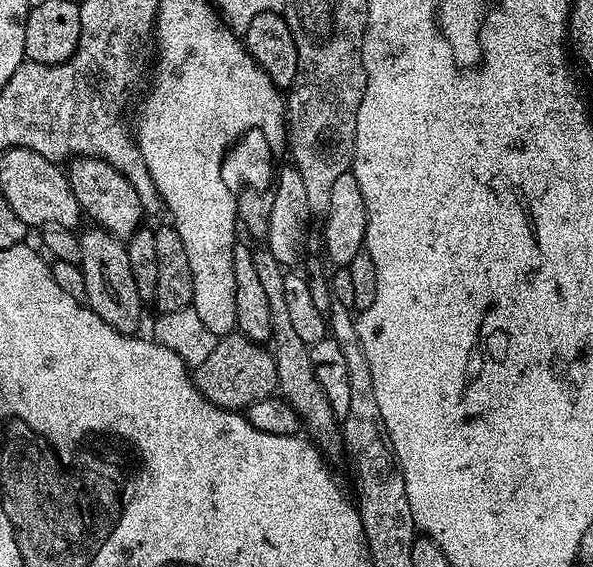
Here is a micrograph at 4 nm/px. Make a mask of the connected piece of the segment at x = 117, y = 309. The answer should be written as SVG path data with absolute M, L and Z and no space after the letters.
M90 226L79 235L81 269L86 287L85 303L101 320L108 322L117 332L134 334L139 331L144 301L136 290L136 278L132 278L132 266L128 266L128 250L119 237L105 228Z

